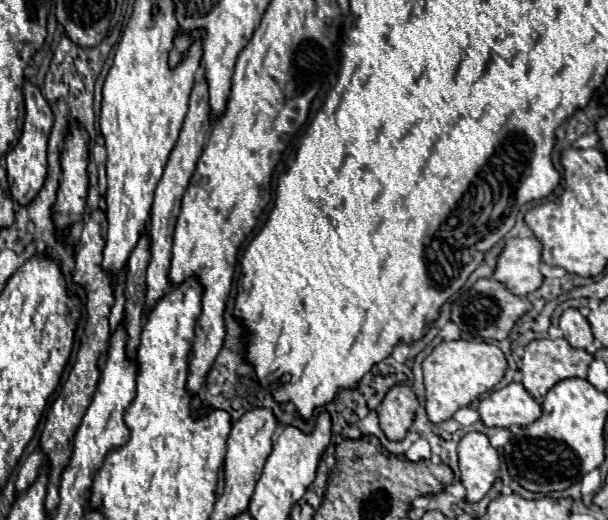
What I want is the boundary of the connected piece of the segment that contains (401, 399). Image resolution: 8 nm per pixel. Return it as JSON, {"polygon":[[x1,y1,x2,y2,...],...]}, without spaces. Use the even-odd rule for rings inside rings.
{"polygon":[[394,385,378,407,380,427,390,441,402,441,414,421,418,399,408,385]]}

